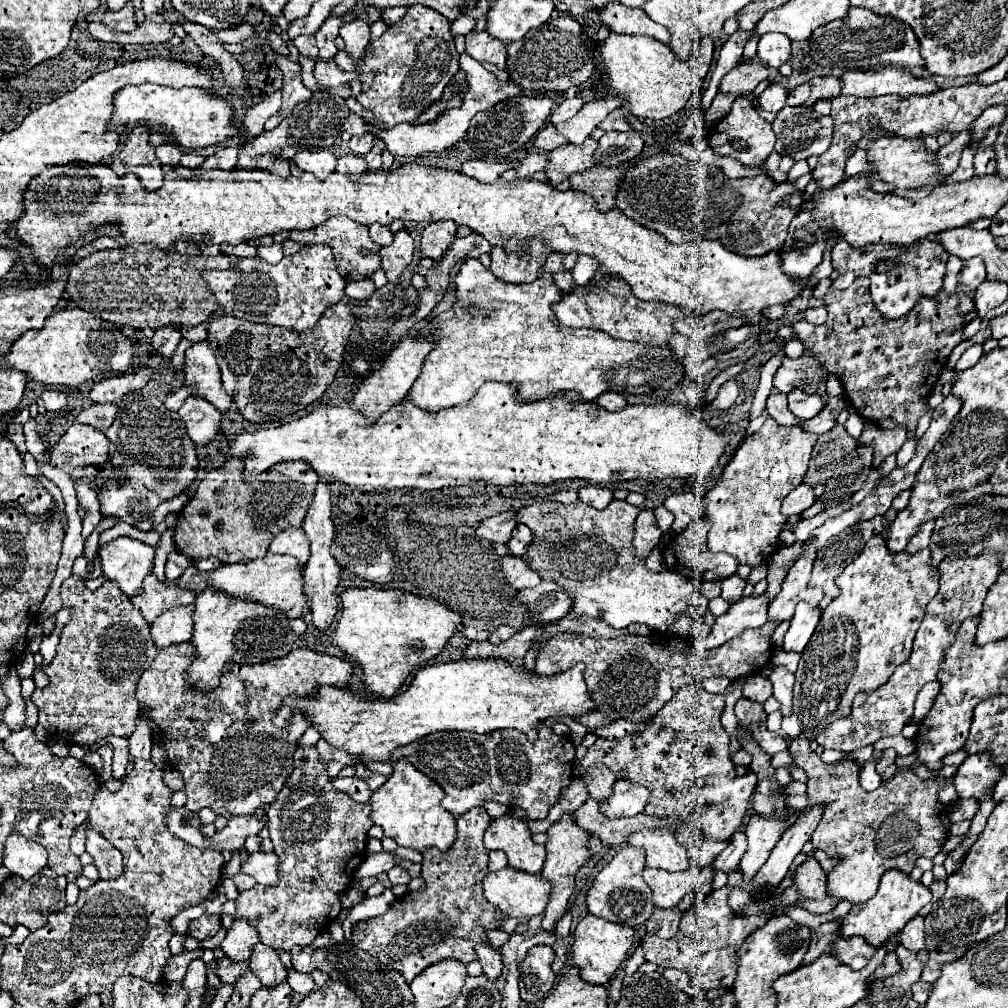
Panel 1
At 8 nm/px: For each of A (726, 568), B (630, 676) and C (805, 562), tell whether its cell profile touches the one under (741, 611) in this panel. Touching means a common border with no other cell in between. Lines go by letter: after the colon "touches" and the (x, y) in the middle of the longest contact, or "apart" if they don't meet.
A: apart
B: touches (739, 633)
C: touches (767, 611)

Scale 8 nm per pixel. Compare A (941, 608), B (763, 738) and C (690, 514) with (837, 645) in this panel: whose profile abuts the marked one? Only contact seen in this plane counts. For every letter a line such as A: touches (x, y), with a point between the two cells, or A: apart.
A: touches (907, 657)
B: touches (784, 735)
C: apart

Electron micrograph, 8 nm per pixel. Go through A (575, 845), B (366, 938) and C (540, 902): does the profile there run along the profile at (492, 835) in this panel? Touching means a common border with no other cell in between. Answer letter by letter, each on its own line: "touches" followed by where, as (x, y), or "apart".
A: touches (544, 858)
B: touches (484, 834)
C: touches (522, 871)

